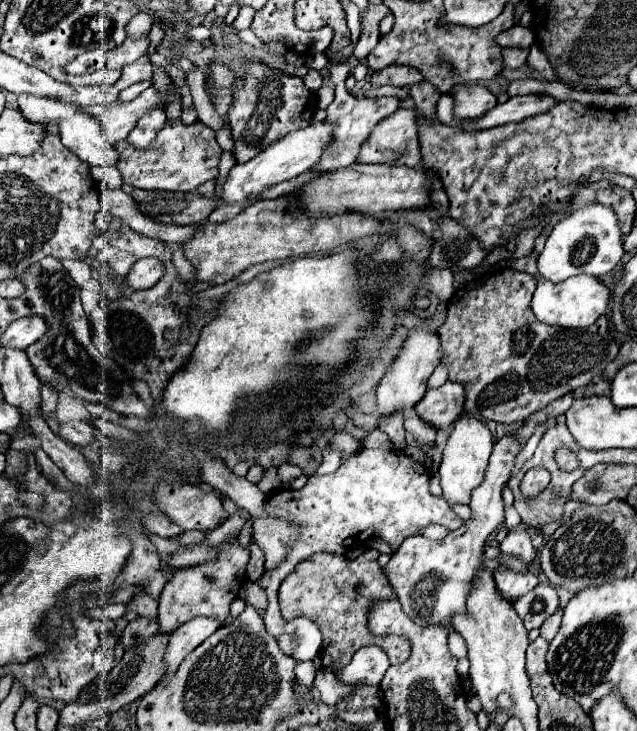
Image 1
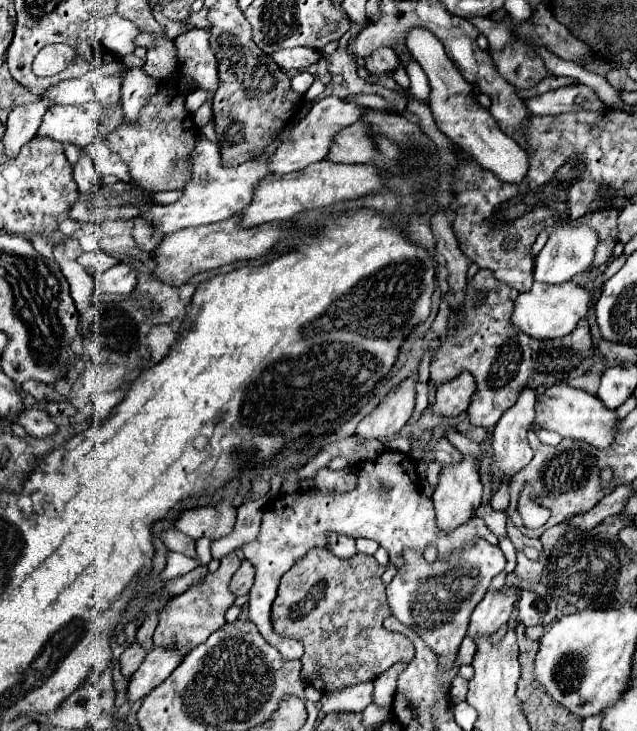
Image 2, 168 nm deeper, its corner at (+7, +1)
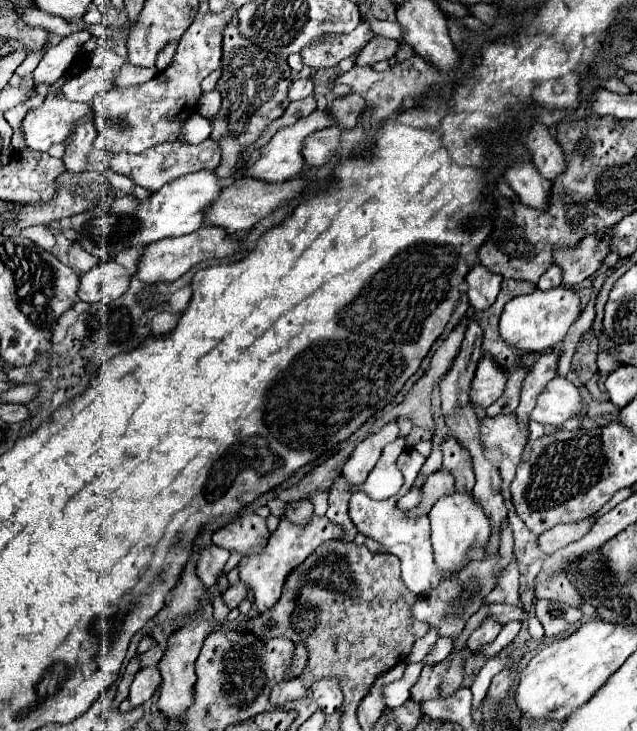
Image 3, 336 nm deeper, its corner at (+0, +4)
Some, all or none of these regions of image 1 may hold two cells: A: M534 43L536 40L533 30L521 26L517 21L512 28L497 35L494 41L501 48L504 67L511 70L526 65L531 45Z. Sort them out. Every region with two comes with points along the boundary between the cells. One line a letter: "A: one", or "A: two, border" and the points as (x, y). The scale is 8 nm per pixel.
A: two, border (501, 49), (507, 46), (527, 47), (529, 49)

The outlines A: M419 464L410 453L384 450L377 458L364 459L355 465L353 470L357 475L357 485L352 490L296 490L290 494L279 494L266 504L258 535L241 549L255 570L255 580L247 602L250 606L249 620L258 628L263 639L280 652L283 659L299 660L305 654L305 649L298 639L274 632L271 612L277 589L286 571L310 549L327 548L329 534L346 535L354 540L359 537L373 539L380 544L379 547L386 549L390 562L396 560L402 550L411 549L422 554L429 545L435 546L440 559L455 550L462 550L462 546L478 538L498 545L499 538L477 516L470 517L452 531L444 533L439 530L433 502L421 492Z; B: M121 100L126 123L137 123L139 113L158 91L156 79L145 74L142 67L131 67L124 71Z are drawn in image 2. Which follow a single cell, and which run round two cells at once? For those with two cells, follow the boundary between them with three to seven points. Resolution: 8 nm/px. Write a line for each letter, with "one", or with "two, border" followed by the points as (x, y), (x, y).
A: one
B: one

